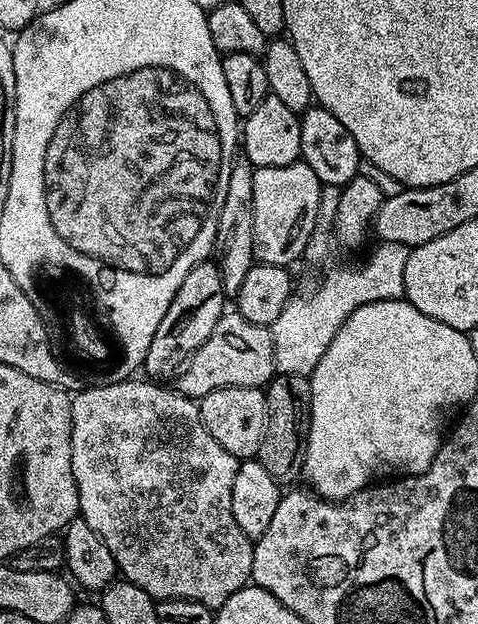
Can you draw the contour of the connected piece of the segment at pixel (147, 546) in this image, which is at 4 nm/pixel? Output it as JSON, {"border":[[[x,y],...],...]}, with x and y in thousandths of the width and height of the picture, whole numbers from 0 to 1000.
{"border":[[[320,609],[287,612],[243,612],[222,619],[180,617],[163,623],[149,638],[149,756],[157,763],[161,793],[165,795],[165,824],[178,838],[224,872],[232,891],[241,891],[251,925],[266,933],[278,933],[299,949],[308,949],[322,962],[347,958],[406,958],[439,974],[460,974],[485,952],[500,949],[510,939],[523,938],[529,918],[525,917],[525,897],[529,896],[529,869],[492,840],[492,821],[483,821],[483,776],[492,776],[492,756],[500,745],[500,736],[433,686],[421,671],[421,652],[406,639],[377,631],[366,622],[354,625],[345,615],[331,615]]]}

